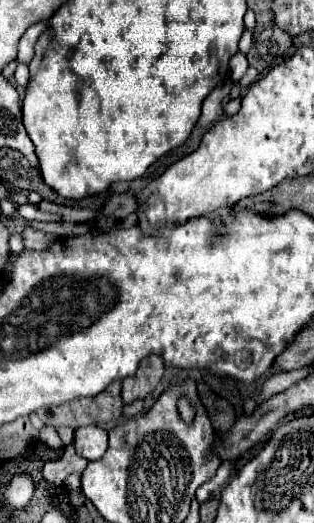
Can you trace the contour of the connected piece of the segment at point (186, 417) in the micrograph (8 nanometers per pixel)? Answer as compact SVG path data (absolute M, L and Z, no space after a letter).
M179 397L179 413L183 417L183 421L193 421L195 419L195 403L189 401L187 397Z

